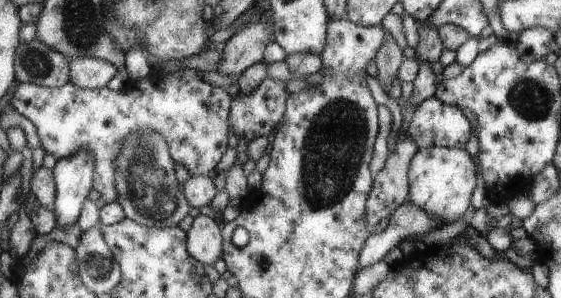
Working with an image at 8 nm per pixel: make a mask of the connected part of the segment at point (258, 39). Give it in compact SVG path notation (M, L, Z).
M260 17L258 22L246 25L224 42L217 72L235 79L246 67L263 61L262 52L269 41L273 41L273 30Z

